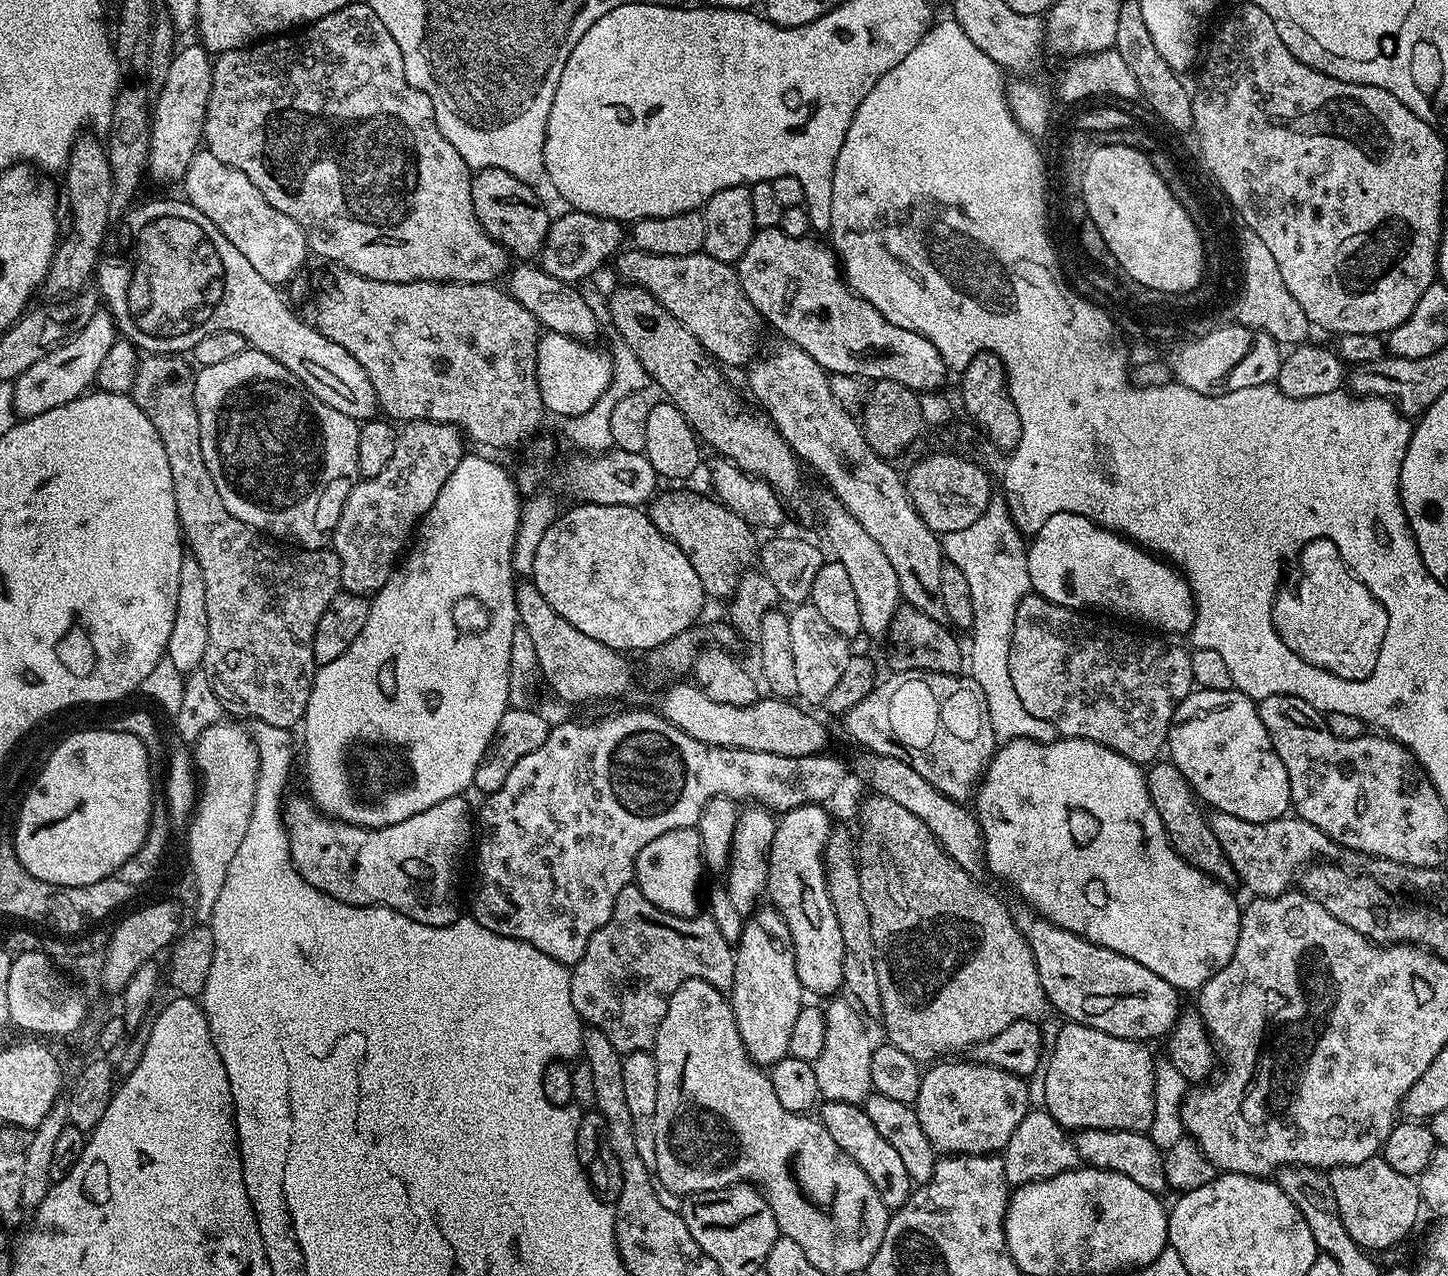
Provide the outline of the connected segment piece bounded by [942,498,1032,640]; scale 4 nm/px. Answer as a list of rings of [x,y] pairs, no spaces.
[[[994,498],[978,522],[966,526],[966,530],[943,533],[942,552],[947,563],[962,570],[962,575],[970,585],[970,602],[974,602],[974,622],[970,630],[978,630],[984,640],[986,636],[1012,638],[1018,602],[1032,592],[1032,583],[1026,536],[1012,520],[1008,505],[1003,499]]]

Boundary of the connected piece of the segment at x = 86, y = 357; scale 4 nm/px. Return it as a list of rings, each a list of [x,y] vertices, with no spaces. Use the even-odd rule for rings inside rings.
[[[98,310],[84,328],[50,350],[50,354],[38,358],[38,362],[34,362],[30,370],[26,370],[15,380],[13,408],[17,417],[46,414],[46,410],[54,410],[54,406],[62,406],[85,395],[95,385],[98,370],[109,359],[108,351],[115,340],[118,340],[118,333],[111,314],[106,310]]]

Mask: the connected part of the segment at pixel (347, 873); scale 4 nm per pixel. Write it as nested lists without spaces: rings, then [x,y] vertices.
[[[289,795],[282,809],[284,829],[288,832],[288,849],[298,875],[310,882],[322,894],[338,902],[353,904],[359,908],[389,908],[398,914],[406,914],[422,926],[450,926],[461,919],[462,912],[456,905],[456,883],[460,880],[460,855],[469,851],[474,836],[474,816],[468,813],[463,795],[446,798],[406,822],[398,822],[385,828],[359,828],[356,824],[344,824],[324,815],[307,795]]]

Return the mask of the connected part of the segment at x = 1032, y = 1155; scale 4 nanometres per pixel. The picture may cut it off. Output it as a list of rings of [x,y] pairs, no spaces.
[[[1029,1110],[1018,1122],[1018,1130],[1010,1134],[1010,1142],[1005,1146],[1003,1153],[1004,1169],[1009,1185],[1019,1186],[1038,1182],[1046,1178],[1054,1178],[1071,1168],[1081,1167],[1082,1161],[1076,1141],[1046,1110]]]

